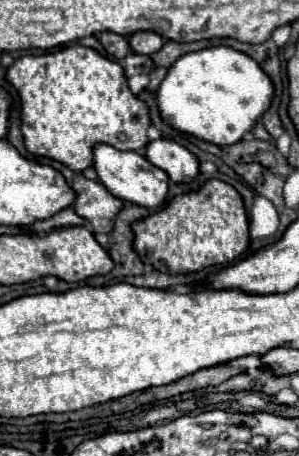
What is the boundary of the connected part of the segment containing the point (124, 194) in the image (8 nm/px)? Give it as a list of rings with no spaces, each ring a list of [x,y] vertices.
[[[99,143],[93,149],[95,153],[95,171],[99,175],[99,181],[119,199],[147,207],[147,209],[155,209],[161,207],[167,199],[169,193],[169,175],[165,175],[165,171],[161,171],[159,167],[153,167],[153,163],[149,163],[145,159],[143,153],[137,151],[119,151],[111,145]]]

